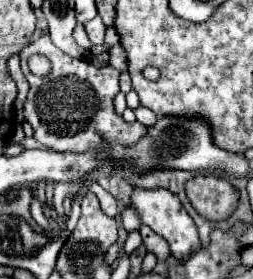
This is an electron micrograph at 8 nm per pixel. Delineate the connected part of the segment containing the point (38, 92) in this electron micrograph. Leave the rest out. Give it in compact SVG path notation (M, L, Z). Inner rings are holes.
M43 34L35 42L27 44L19 56L21 70L31 86L25 102L25 120L33 126L33 138L39 144L59 152L85 152L105 142L131 146L141 136L145 136L143 124L127 124L123 116L115 112L113 98L119 92L119 70L111 66L95 68L87 58L71 58L63 54L59 48L55 48L49 34ZM33 54L41 54L51 62L51 72L47 76L35 76L29 70L27 60Z

